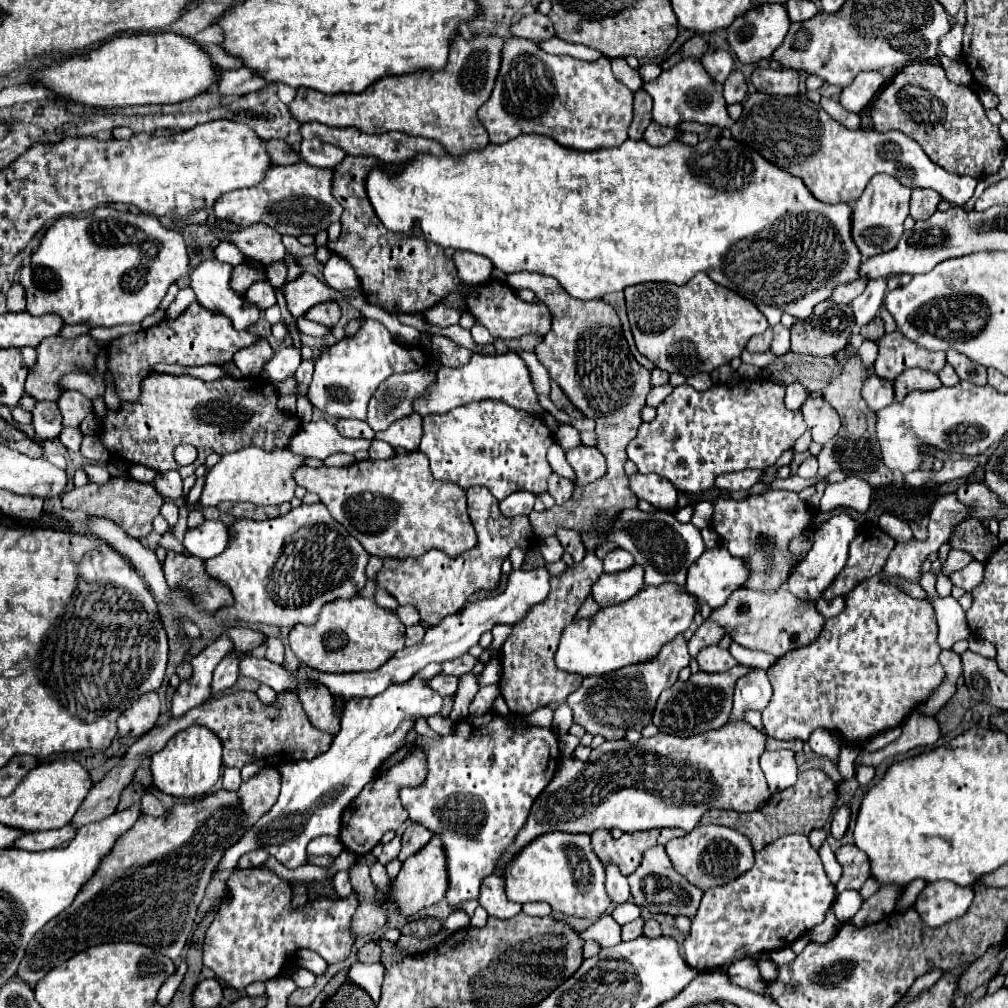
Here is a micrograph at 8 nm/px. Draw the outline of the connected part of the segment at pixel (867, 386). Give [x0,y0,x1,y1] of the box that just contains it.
[863,372,895,412]

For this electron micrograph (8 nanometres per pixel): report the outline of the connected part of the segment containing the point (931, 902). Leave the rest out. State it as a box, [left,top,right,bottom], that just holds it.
[915,882,973,926]

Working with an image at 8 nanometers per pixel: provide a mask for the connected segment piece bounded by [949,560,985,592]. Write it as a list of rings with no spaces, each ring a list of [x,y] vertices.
[[[973,560],[969,566],[953,572],[949,578],[955,586],[971,592],[973,588],[977,588],[977,584],[981,584],[983,572],[985,572],[985,564],[977,564],[977,560]]]

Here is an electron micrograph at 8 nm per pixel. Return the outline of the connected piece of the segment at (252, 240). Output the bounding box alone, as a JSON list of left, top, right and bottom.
[229,224,285,264]

